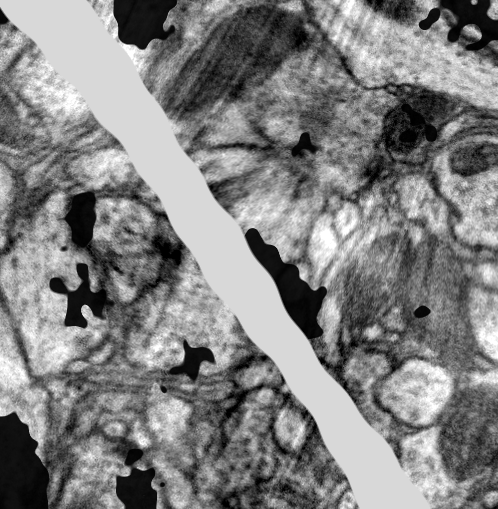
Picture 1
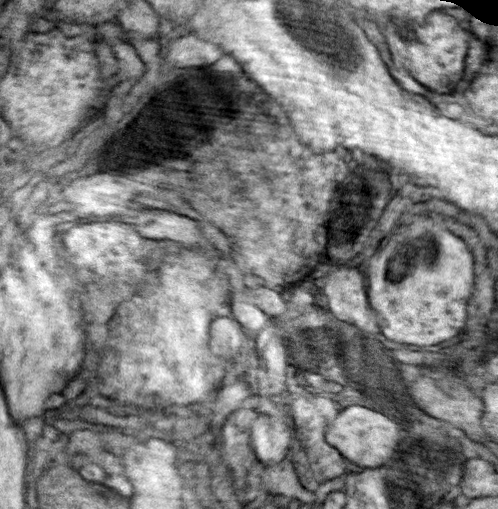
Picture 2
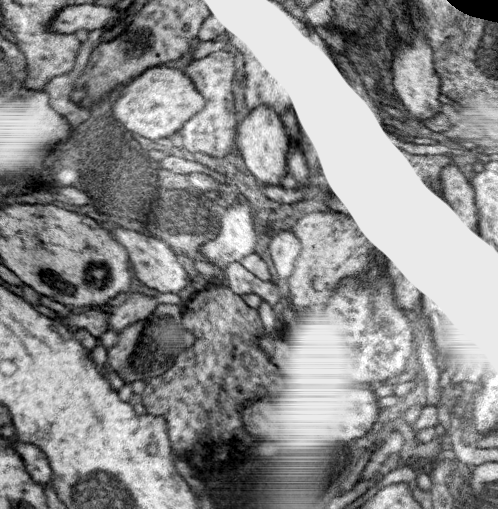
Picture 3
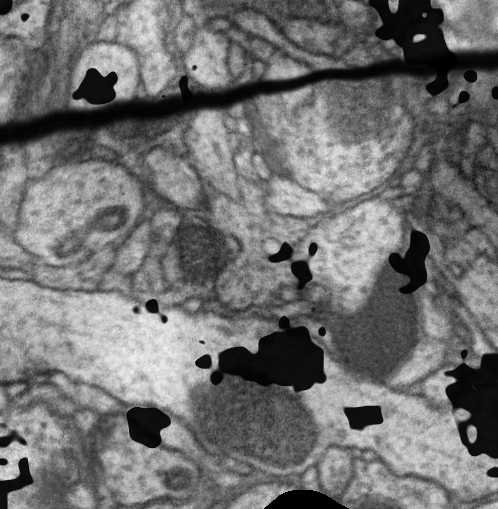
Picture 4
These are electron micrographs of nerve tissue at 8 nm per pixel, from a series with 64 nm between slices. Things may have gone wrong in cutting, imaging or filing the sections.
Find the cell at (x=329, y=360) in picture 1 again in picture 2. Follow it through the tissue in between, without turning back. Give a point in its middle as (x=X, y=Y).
(x=271, y=357)

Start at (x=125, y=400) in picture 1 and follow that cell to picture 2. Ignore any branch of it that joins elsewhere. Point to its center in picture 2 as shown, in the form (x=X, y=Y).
(x=115, y=443)

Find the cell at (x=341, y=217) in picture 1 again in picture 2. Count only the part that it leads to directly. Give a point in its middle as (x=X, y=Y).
(x=269, y=301)

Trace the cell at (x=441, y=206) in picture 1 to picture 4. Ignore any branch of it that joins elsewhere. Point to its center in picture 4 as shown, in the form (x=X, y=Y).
(x=180, y=182)

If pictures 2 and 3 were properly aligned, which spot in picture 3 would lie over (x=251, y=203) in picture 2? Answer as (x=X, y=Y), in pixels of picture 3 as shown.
(x=238, y=385)

